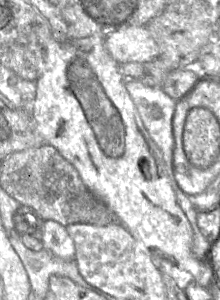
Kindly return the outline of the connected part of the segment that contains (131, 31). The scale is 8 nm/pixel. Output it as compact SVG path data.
M128 26L105 38L105 48L119 64L145 63L159 58L159 47L147 26Z

